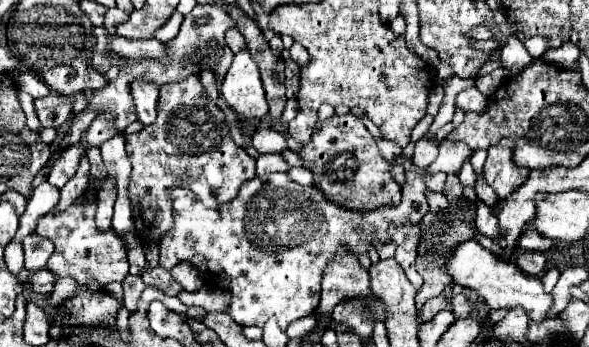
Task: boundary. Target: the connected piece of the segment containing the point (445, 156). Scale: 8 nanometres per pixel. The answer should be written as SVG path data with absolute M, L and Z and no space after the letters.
M443 140L443 142L439 142L439 154L437 154L435 162L429 164L429 168L425 168L425 170L429 174L435 174L435 172L459 174L463 160L471 154L473 154L473 150L469 146L465 146L465 142Z

